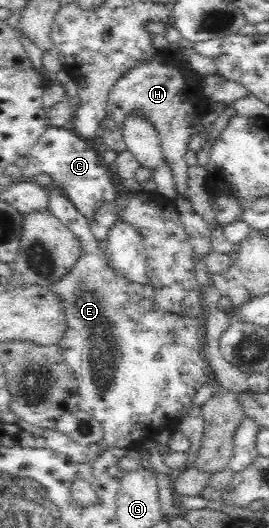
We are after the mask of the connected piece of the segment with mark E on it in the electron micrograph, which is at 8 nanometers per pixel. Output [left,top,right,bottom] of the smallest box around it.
[48,188,206,450]

